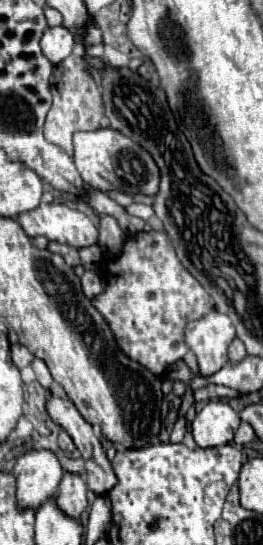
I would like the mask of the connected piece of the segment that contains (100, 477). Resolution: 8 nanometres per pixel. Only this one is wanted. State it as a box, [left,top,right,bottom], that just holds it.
[46,395,116,495]

